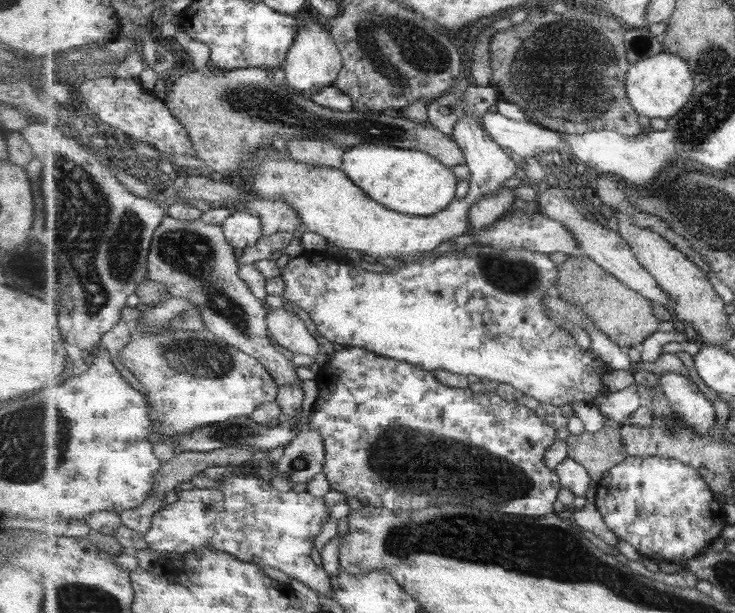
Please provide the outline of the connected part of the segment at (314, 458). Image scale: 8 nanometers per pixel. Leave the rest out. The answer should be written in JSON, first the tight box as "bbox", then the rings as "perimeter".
{"bbox":[276,427,326,482],"perimeter":[[[304,427],[299,434],[284,447],[283,455],[277,463],[276,470],[287,476],[287,480],[293,482],[311,482],[319,474],[324,472],[324,462],[326,461],[326,443],[322,434],[315,429]]]}

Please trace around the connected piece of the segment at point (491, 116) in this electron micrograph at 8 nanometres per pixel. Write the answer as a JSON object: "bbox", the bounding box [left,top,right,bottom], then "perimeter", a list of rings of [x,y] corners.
{"bbox":[480,111,572,158],"perimeter":[[[489,111],[482,114],[480,122],[483,130],[486,130],[499,146],[517,153],[522,158],[541,158],[549,156],[555,150],[572,152],[555,132],[539,124],[511,120],[499,112]]]}

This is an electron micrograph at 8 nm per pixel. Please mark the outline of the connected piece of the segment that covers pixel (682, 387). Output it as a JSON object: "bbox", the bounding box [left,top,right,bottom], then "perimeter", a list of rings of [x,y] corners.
{"bbox":[659,372,715,435],"perimeter":[[[668,372],[660,377],[659,388],[671,401],[673,410],[696,433],[706,435],[715,422],[715,406],[701,393],[699,386],[688,375]]]}

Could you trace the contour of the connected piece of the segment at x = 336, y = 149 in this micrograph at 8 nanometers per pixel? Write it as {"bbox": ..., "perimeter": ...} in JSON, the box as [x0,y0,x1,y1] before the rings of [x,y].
{"bbox":[286,139,343,169],"perimeter":[[[295,139],[286,143],[288,153],[297,162],[303,162],[309,166],[330,166],[341,169],[343,148],[328,140]]]}

